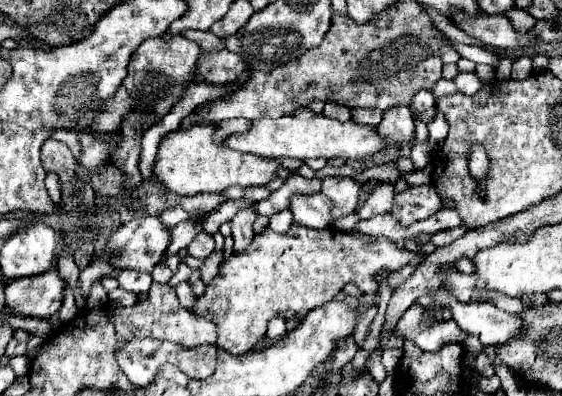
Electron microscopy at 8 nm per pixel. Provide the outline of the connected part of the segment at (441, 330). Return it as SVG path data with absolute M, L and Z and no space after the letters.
M412 304L404 312L404 316L398 320L398 324L394 328L394 336L414 342L424 352L436 352L440 346L444 346L448 342L464 340L466 334L458 328L458 324L454 320L434 322L432 326L426 326L422 322L422 312L424 312L424 308L420 304Z

